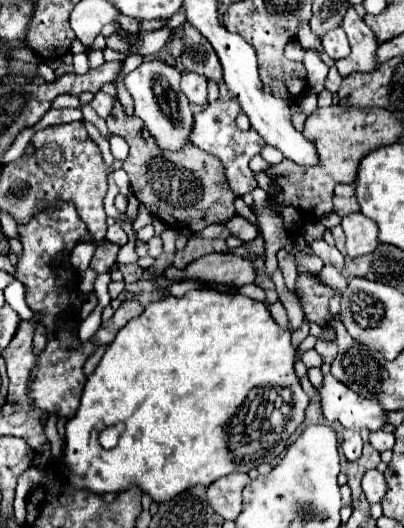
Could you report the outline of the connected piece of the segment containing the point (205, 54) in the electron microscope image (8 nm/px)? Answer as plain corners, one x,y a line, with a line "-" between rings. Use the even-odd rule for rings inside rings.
189,22
183,24
183,30
185,30
185,36
183,36
185,48
181,54
181,62
183,62
185,70
197,72
197,74
207,76
209,80
221,82
223,70
219,66
219,58
217,58
213,46

